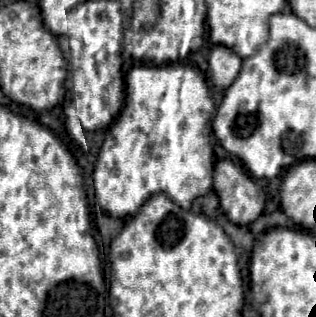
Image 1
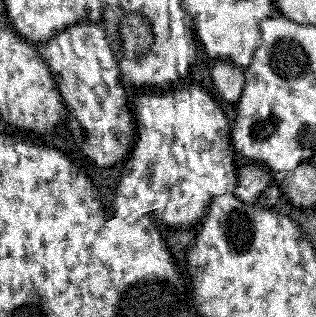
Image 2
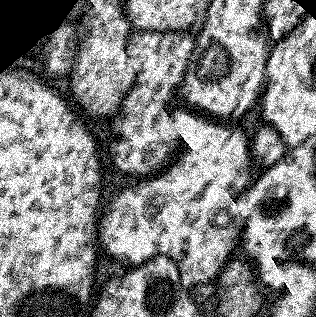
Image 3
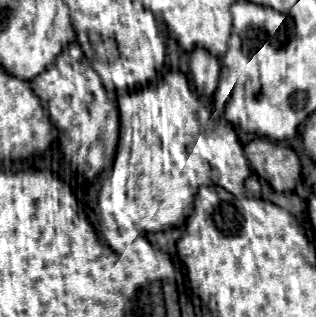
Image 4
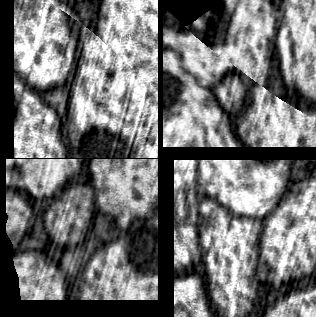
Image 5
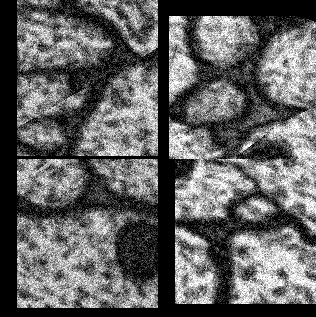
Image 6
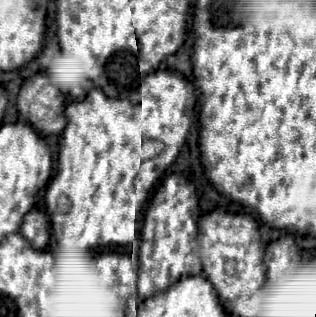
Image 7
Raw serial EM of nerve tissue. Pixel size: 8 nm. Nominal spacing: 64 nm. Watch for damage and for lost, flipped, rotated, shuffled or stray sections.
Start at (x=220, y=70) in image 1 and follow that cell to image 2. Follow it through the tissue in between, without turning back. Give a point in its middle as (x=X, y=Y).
(x=228, y=80)

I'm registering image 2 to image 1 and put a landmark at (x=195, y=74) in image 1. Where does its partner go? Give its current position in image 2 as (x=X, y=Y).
(x=202, y=95)

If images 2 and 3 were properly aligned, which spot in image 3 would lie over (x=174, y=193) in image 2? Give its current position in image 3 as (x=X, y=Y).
(x=164, y=241)

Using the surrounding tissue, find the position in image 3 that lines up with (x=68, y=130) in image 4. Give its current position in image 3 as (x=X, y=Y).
(x=126, y=120)

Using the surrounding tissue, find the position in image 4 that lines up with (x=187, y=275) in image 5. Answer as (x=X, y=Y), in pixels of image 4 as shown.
(x=127, y=94)

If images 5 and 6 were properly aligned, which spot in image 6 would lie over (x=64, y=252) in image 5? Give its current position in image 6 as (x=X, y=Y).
(x=253, y=102)

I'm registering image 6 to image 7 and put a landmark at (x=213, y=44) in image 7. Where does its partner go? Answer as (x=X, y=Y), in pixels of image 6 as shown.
(x=108, y=230)

